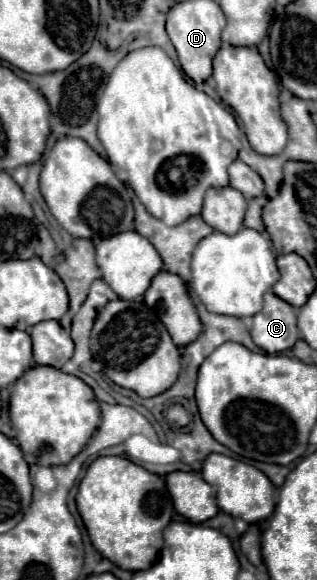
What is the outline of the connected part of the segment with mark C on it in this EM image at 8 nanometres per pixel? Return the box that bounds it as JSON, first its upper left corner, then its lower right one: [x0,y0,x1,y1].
[251,290,299,354]

